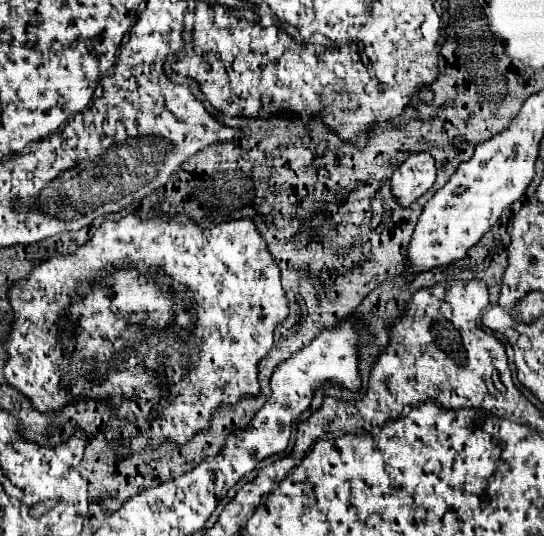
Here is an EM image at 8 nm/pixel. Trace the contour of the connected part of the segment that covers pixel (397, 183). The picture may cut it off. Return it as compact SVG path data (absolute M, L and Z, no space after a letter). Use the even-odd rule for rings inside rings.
M426 152L412 154L392 176L392 196L398 200L400 206L410 206L422 194L430 190L436 180L436 166L434 158Z

